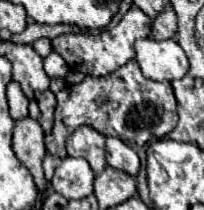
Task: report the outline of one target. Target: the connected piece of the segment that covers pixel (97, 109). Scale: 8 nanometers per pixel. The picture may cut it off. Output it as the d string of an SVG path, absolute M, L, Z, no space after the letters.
M131 59L105 77L85 77L77 85L67 85L57 93L53 129L45 133L47 153L65 159L65 141L81 125L89 125L101 135L119 135L129 145L143 145L151 137L165 137L177 125L177 99L171 83L145 79L137 61Z

